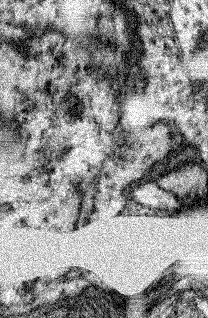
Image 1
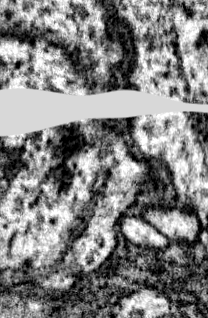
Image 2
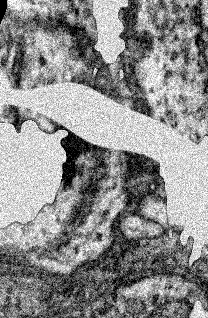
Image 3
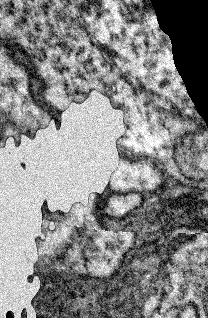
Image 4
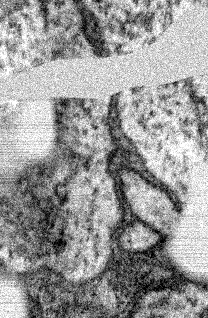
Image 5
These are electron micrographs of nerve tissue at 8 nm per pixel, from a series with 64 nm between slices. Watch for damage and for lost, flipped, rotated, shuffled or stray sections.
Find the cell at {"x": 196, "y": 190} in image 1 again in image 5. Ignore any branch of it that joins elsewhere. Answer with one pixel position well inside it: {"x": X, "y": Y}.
{"x": 151, "y": 205}

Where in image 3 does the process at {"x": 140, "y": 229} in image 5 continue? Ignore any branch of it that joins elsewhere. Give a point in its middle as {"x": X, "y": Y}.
{"x": 135, "y": 228}

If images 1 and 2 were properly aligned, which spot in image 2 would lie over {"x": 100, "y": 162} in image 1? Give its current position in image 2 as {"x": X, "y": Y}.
{"x": 97, "y": 200}

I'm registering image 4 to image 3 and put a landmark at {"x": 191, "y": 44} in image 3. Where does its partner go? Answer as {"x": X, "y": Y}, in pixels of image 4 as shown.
{"x": 98, "y": 59}

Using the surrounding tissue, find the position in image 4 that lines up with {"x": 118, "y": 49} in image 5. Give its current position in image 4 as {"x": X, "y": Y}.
{"x": 36, "y": 60}

